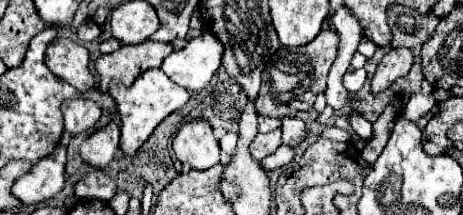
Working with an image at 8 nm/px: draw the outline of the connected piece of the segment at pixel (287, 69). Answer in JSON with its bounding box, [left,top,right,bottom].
[255,26,339,118]

